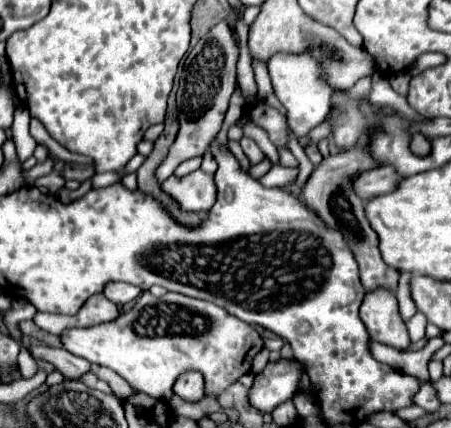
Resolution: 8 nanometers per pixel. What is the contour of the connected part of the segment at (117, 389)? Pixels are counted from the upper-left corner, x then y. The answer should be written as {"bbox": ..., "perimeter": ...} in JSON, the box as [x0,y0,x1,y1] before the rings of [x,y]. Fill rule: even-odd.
{"bbox":[91,365,131,399],"perimeter":[[[91,365],[91,373],[95,373],[99,379],[103,379],[105,383],[109,383],[109,387],[113,389],[115,395],[119,395],[119,399],[125,399],[127,395],[131,395],[131,387],[129,383],[117,375],[115,371],[107,369],[107,367],[101,367],[101,365]]]}

